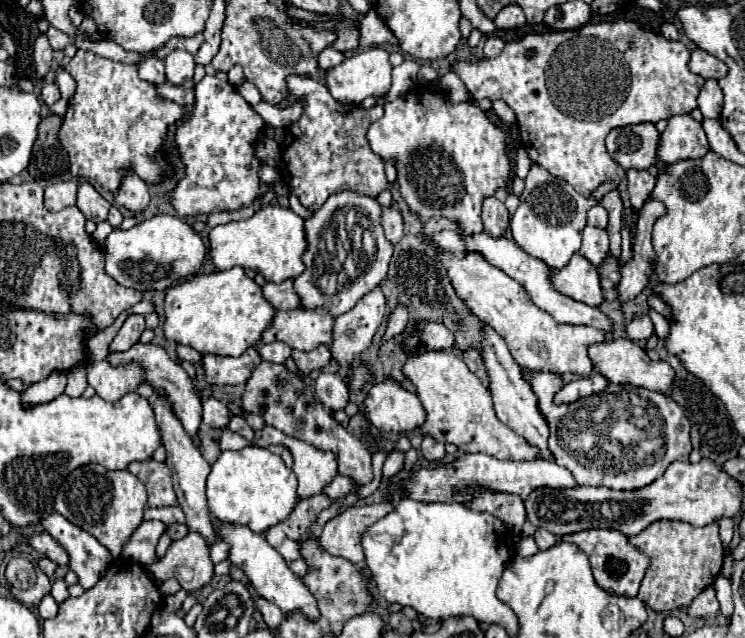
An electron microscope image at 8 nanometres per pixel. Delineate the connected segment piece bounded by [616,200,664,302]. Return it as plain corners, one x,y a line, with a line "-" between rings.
646,200
638,224
636,224
636,240
634,240
634,260
622,268
622,278
616,284
618,300
628,302
636,298
648,284
648,276
654,268
654,250
652,250
652,226
656,218
664,214
664,206
656,200

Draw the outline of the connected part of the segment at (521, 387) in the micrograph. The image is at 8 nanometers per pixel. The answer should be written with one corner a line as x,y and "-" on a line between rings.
484,326
484,334
486,334
486,338
484,338
482,358
484,358
484,364
488,368
488,376
490,376
490,394
492,394
492,400
494,400
496,416
508,428
512,428
518,436
522,436
530,446
536,446
540,460
550,460
552,452
548,450
548,422
540,414
536,394
532,392
530,384
526,384
526,380
522,378
520,366
510,356
506,342
490,326

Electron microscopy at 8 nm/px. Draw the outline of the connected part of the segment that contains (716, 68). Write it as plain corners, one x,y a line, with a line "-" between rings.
696,48
696,50
692,52
688,66
690,66
690,70
692,70
694,74
700,74
700,76
706,78
706,80
708,80
708,78
720,80
720,78
724,78
724,76
728,74
728,66
726,66
722,60
718,60
716,56
712,56
712,54
708,54
708,52
700,50
700,48

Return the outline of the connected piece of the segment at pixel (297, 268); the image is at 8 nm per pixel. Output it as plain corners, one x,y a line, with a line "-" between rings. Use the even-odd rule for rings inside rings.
264,206
248,220
234,220
220,224
208,234
208,254
216,272
230,270
234,266
252,268
260,272
268,282
284,282
304,272
300,254
304,252
304,220
288,208

